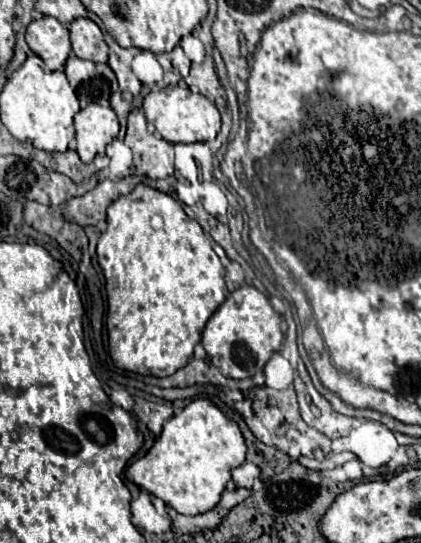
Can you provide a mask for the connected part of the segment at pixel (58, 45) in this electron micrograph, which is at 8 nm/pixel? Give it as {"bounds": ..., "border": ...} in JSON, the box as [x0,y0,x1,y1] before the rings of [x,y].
{"bounds":[25,16,71,70],"border":[[[43,16],[41,20],[33,20],[27,26],[25,40],[49,70],[63,70],[71,54],[71,42],[67,28],[57,18]]]}

